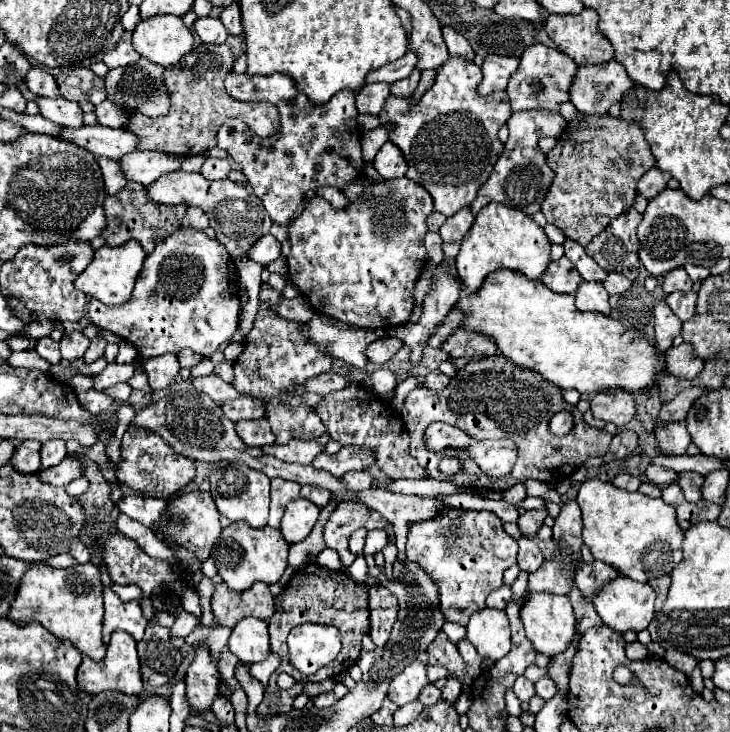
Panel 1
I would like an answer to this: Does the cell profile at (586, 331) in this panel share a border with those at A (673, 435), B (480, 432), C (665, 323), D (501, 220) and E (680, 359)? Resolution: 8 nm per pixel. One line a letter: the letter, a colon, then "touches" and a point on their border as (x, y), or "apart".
A: apart
B: touches (530, 370)
C: touches (656, 347)
D: touches (506, 268)
E: touches (663, 361)

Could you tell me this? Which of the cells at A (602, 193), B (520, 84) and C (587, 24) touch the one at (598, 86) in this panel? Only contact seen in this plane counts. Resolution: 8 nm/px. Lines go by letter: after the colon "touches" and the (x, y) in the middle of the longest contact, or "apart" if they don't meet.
A: touches (594, 114)
B: touches (572, 83)
C: touches (596, 64)

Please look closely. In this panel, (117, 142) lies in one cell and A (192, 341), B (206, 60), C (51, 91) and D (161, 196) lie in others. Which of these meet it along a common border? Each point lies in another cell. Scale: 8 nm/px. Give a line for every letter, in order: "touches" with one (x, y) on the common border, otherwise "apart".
A: apart
B: touches (135, 136)
C: apart
D: apart

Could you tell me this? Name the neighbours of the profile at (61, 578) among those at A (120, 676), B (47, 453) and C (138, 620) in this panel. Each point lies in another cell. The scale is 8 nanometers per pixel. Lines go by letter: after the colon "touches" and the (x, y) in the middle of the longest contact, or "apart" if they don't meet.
A: touches (99, 660)
B: apart
C: touches (103, 617)

